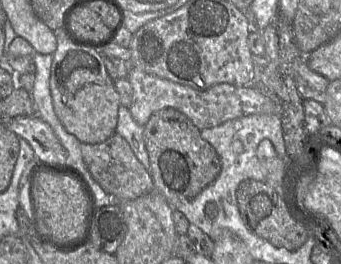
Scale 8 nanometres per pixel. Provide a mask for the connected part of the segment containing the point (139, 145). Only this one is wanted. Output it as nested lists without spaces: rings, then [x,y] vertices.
[[[120,106],[115,132],[122,136],[131,147],[133,153],[150,173],[151,167],[148,152],[143,139],[144,126],[139,125],[132,117],[129,108]]]

